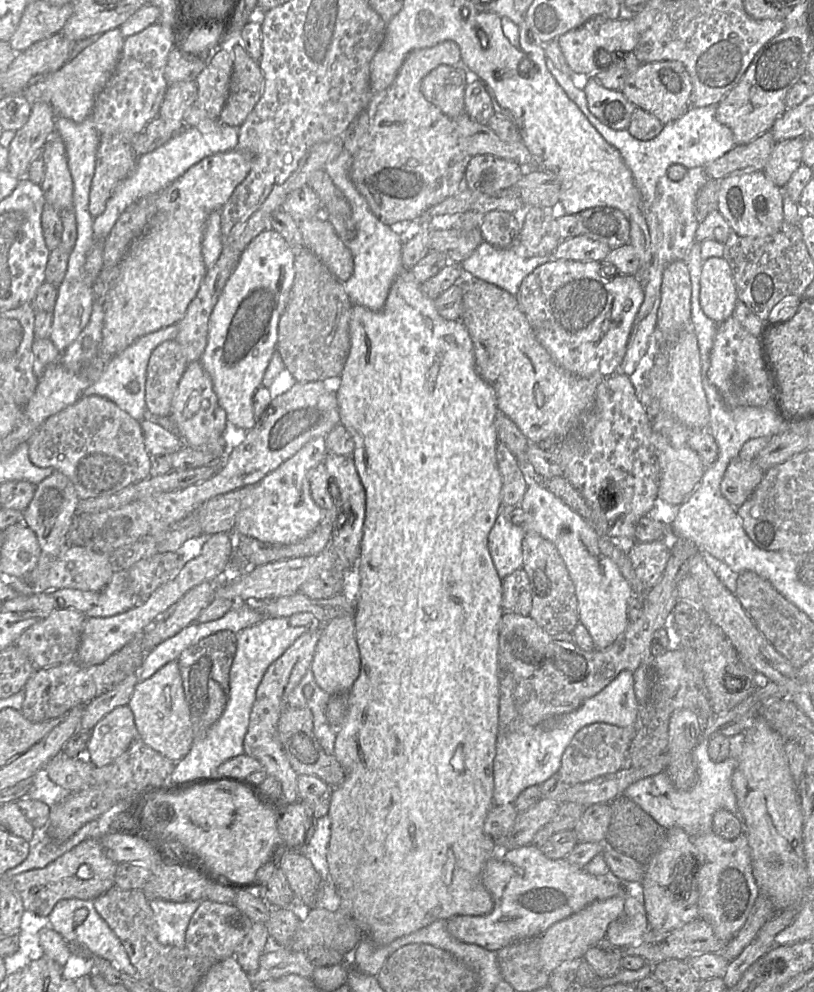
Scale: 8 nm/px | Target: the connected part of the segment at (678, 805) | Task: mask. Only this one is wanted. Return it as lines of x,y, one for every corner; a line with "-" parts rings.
703,737
693,750
698,770
698,781
693,788
689,790
676,788
666,771
662,771
632,783
623,794
638,804
665,829
678,827
690,837
712,832
713,815
720,809
735,814
741,820
731,785
732,775
737,768
737,759
728,757
722,762
713,761
708,754
709,739

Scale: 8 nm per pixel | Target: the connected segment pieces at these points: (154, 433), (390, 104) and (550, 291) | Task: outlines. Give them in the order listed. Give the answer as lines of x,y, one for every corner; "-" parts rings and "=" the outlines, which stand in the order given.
148,420
139,421
147,452
152,455
170,455
185,446
183,440
162,426
=
446,40
432,47
415,49
406,56
393,83
385,92
379,94
381,96
381,100
376,106
373,118
370,119
368,130
360,140
360,147
358,151
352,155
353,162
350,167
350,178
353,184
364,196
374,215
382,223
394,228
404,221
414,220
422,216
427,209
442,202
446,198
455,195
465,186
465,170
471,157
459,147
453,119
444,114
437,106
430,103
424,97
420,89
423,78
439,65
462,65
461,51
457,43
451,40
=
550,259
521,282
515,295
537,340
553,360
569,373
584,378
606,378
616,374
626,353
634,319
644,300
644,288
636,275
617,274
614,266
599,261

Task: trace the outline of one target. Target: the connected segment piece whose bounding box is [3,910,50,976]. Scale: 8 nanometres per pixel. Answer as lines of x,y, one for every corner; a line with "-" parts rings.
24,911
19,929
19,949
15,954
3,959
7,976
44,956
39,942
39,931
48,925
50,925
48,917

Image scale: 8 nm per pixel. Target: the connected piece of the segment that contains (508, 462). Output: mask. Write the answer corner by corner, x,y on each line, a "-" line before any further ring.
503,442
497,443
496,460
502,477
501,505
520,506
529,480
533,478
521,472
516,458

